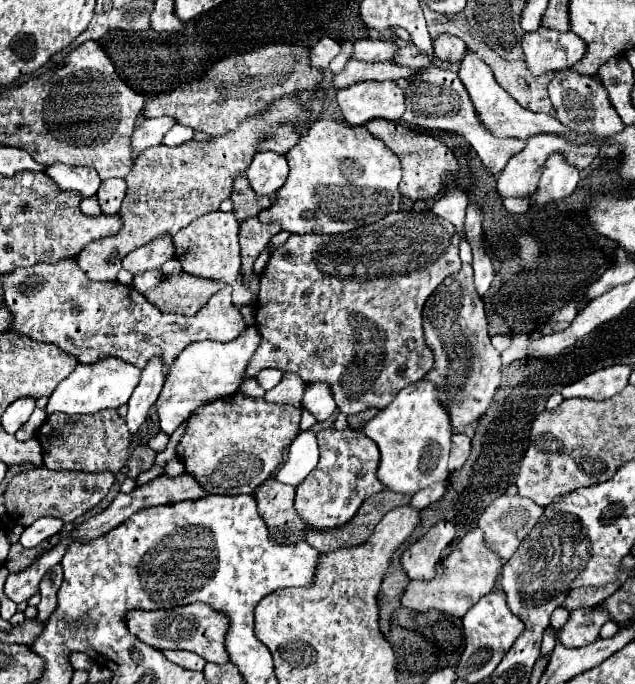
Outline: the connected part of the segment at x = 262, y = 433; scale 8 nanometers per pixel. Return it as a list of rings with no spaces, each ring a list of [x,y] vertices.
[[[235,392],[197,408],[187,420],[185,434],[177,446],[177,458],[207,492],[253,494],[279,466],[283,448],[299,434],[301,406],[271,404],[265,398],[251,398]]]

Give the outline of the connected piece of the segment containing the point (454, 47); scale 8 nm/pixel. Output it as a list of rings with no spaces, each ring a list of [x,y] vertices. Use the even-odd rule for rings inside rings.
[[[439,34],[437,38],[433,38],[433,50],[435,50],[435,56],[439,58],[445,58],[449,62],[459,62],[467,48],[461,38],[453,34]]]

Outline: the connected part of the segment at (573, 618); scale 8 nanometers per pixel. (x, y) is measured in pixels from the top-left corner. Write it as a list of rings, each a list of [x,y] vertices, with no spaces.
[[[601,606],[573,610],[567,624],[557,634],[557,642],[561,642],[565,648],[587,646],[599,638],[601,626],[609,620],[611,620],[609,612]]]

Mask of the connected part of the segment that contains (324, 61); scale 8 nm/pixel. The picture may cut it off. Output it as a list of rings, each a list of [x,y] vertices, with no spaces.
[[[321,38],[315,48],[311,48],[311,64],[315,68],[321,68],[321,70],[327,70],[329,68],[329,62],[339,54],[339,44],[331,38]]]

